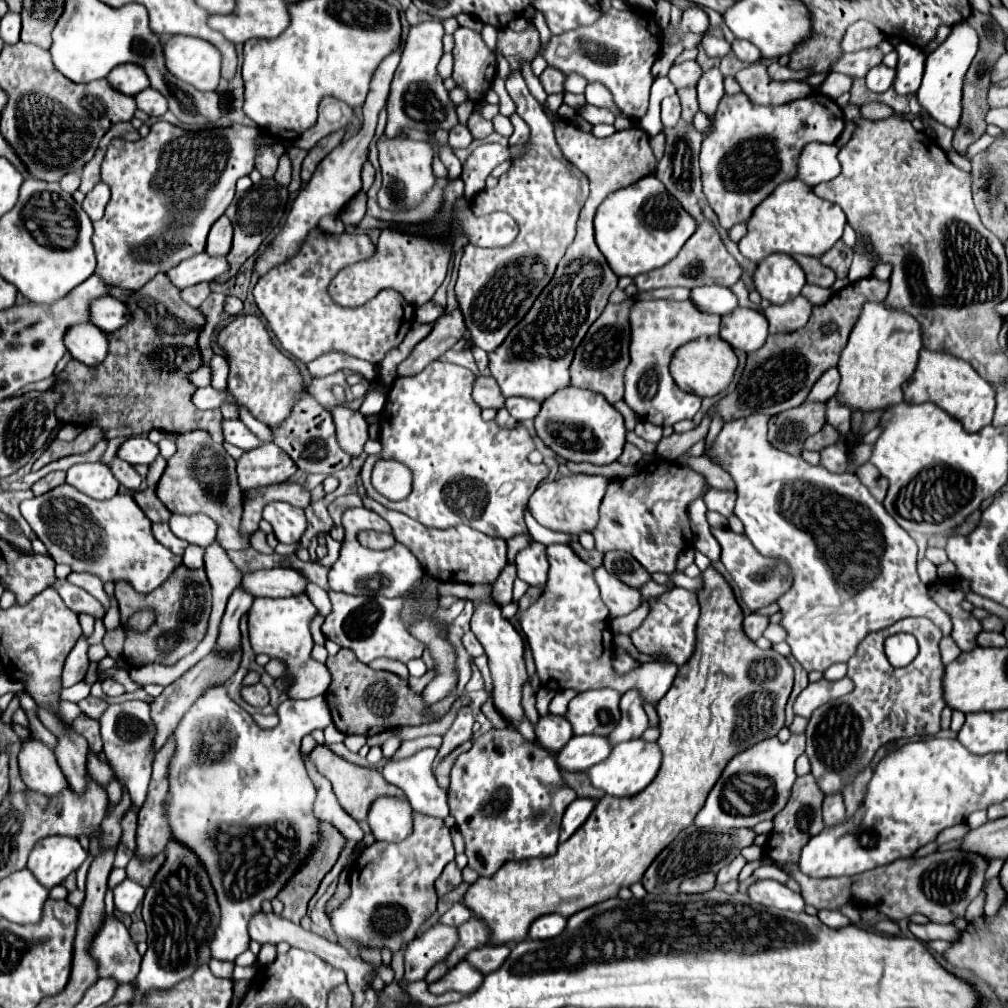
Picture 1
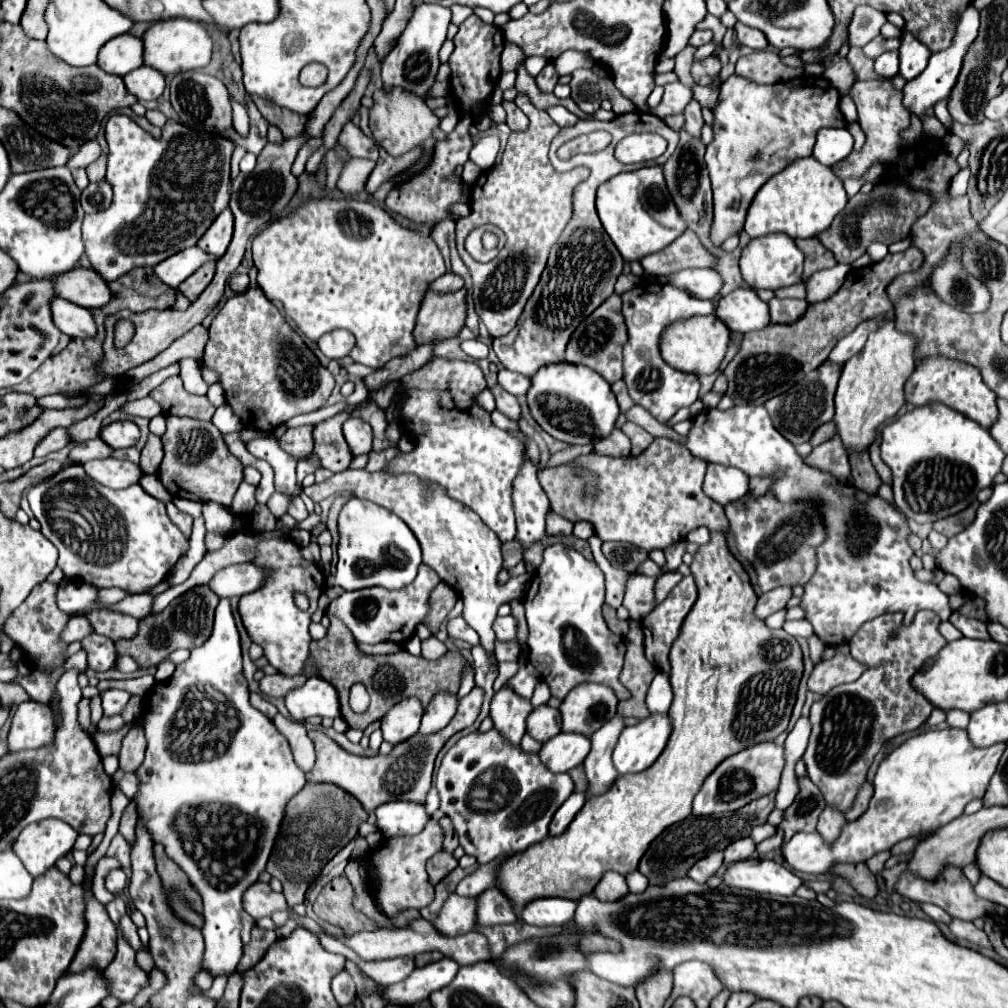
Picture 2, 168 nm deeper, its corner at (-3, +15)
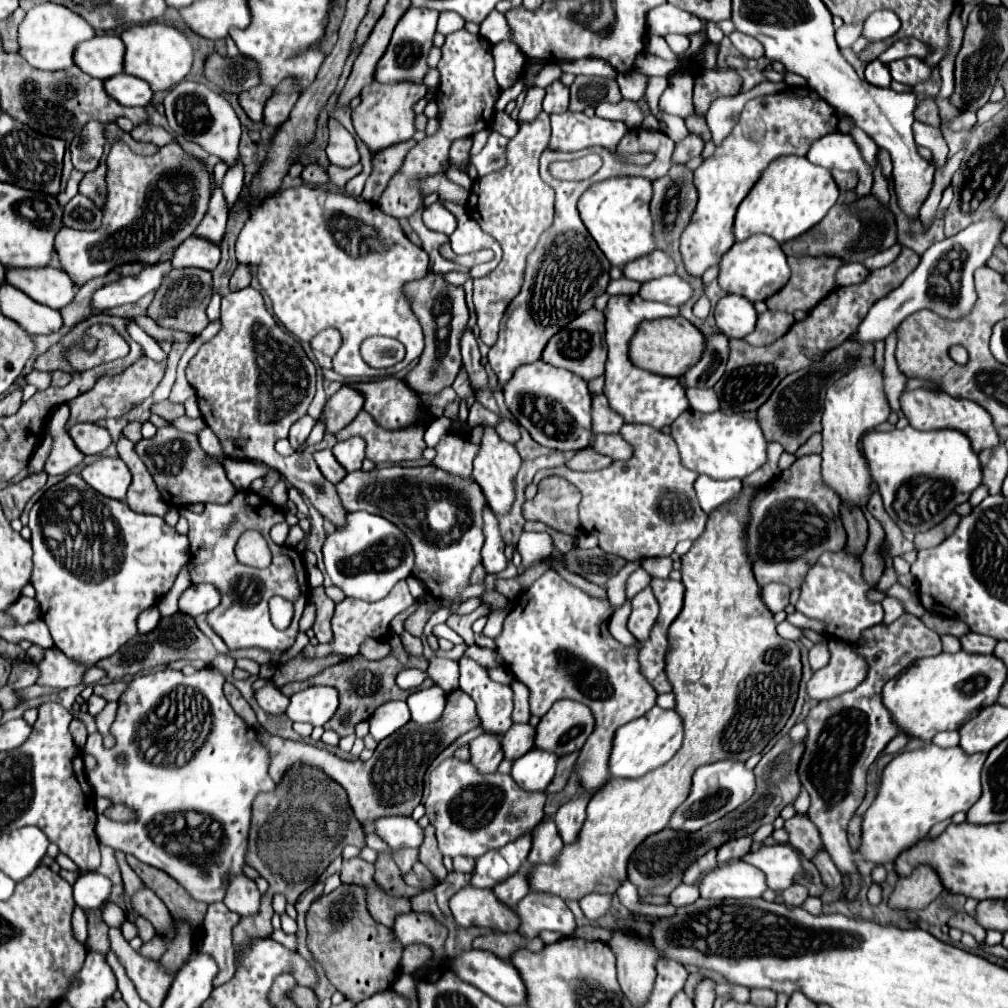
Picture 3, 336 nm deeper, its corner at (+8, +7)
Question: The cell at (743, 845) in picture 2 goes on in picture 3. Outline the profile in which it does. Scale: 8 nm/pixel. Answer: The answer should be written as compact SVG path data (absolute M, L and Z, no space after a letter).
M742 836L742 838L736 838L736 840L730 840L726 844L722 844L718 848L718 864L726 864L726 862L732 862L732 860L740 860L744 854L748 854L752 848L752 838L750 836Z

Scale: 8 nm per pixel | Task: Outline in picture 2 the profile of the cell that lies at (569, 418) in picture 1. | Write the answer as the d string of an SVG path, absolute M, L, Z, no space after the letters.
M555 362L539 368L527 390L527 404L535 422L547 434L567 444L593 444L595 440L607 438L619 416L619 406L609 382L595 370L569 362Z

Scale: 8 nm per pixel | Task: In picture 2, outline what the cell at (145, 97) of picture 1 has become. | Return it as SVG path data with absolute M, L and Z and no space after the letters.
M141 66L123 76L127 90L139 100L157 100L165 88L165 76L155 68Z

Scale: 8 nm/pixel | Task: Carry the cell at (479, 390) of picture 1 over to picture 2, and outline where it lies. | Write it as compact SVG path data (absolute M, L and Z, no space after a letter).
M495 386L495 388L491 388L491 390L493 390L493 396L495 396L495 400L497 400L497 410L499 410L501 414L505 414L507 418L519 422L519 418L521 418L521 408L519 408L517 398L515 398L513 394L505 392L505 390L499 388L499 386Z

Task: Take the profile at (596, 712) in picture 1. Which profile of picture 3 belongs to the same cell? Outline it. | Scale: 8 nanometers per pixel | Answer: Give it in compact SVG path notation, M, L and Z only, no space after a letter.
M558 700L536 726L536 748L570 754L580 750L592 734L596 720L588 706L574 700Z

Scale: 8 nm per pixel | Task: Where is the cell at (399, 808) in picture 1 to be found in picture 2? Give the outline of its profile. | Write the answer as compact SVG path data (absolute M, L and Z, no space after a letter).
M401 800L379 806L375 814L377 814L377 826L385 838L415 836L425 828L429 820L423 804L401 802Z

